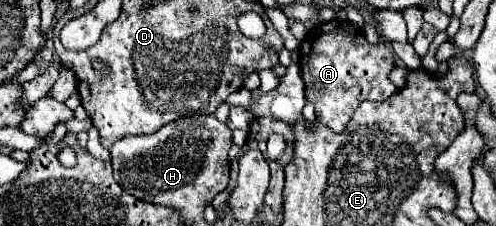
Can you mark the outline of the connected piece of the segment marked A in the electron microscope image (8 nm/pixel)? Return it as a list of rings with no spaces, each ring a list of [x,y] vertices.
[[[334,18],[334,22],[324,22],[308,30],[306,38],[300,42],[300,70],[302,70],[302,80],[306,84],[306,98],[316,106],[318,124],[324,124],[334,132],[344,132],[354,116],[354,110],[360,106],[362,100],[390,98],[396,92],[394,84],[388,80],[388,74],[392,70],[392,60],[394,54],[382,42],[376,46],[368,44],[362,30],[350,24],[348,20]]]

